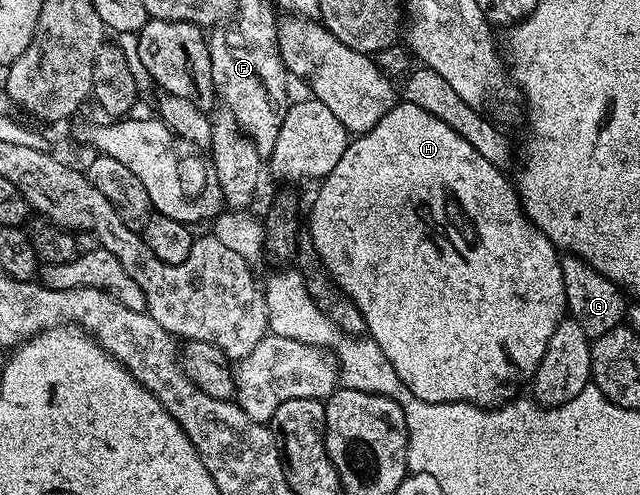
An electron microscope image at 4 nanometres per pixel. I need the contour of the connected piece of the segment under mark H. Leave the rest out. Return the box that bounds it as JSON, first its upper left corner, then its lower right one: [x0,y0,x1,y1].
[307,102,566,408]

